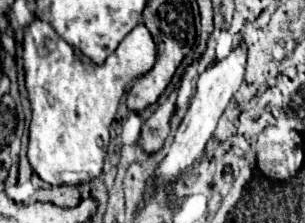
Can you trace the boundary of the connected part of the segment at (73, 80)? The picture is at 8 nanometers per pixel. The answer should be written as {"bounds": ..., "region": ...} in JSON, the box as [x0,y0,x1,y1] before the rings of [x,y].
{"bounds":[24,17,156,185],"region":[[[34,17],[24,27],[24,71],[26,71],[26,89],[32,105],[32,123],[30,123],[30,141],[28,141],[28,161],[32,169],[40,175],[42,181],[50,185],[76,185],[88,179],[94,179],[102,173],[104,165],[104,147],[110,141],[110,123],[116,115],[118,103],[124,95],[124,89],[132,79],[150,71],[156,57],[156,45],[152,41],[150,31],[144,23],[138,23],[118,45],[114,53],[106,57],[102,65],[92,59],[76,53],[72,45],[68,45],[50,23]]]}

